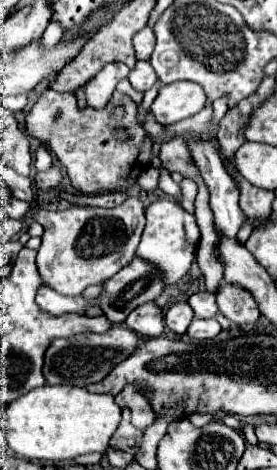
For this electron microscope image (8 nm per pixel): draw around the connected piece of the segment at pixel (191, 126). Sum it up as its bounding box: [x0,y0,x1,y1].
[164,102,244,236]

